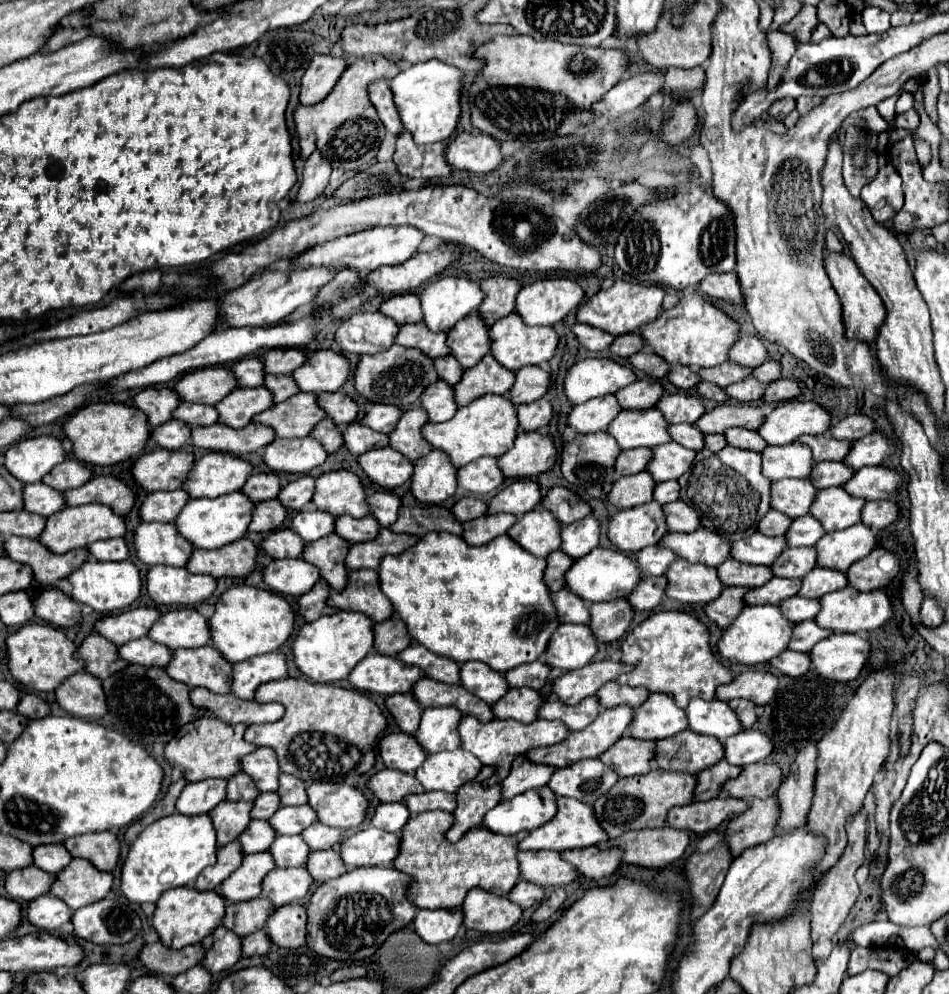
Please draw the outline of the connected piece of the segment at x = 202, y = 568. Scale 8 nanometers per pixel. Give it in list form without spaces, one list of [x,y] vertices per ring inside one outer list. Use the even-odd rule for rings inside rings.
[[[249,538],[227,544],[219,550],[201,550],[197,548],[187,564],[187,570],[193,574],[209,574],[211,570],[221,570],[223,574],[211,574],[215,578],[235,578],[247,576],[257,568],[257,546]]]

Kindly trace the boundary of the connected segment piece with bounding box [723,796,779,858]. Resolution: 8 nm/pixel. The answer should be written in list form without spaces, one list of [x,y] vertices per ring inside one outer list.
[[[775,796],[761,800],[755,798],[749,802],[749,810],[741,816],[737,816],[727,828],[723,830],[725,844],[733,858],[737,858],[743,850],[751,846],[759,846],[769,842],[775,836],[777,828],[777,816],[779,816],[779,804]]]

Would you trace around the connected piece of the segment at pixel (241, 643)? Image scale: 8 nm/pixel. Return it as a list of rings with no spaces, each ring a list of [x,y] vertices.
[[[243,584],[223,592],[215,604],[215,616],[209,622],[213,646],[217,646],[229,662],[237,664],[241,660],[249,660],[253,656],[281,648],[293,634],[295,612],[291,604],[277,592]]]

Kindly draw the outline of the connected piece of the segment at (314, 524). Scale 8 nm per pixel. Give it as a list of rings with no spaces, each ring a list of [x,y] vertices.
[[[307,508],[307,510],[299,510],[293,516],[291,528],[301,534],[301,538],[305,542],[313,542],[319,540],[331,532],[335,532],[335,516],[323,510],[315,510],[315,508]]]

